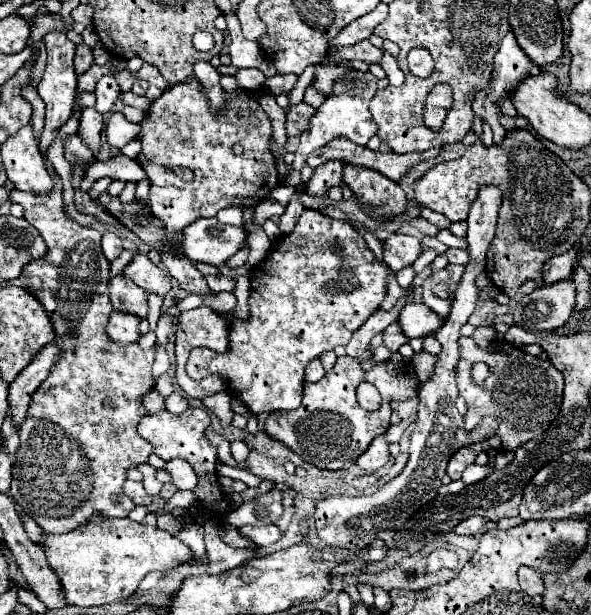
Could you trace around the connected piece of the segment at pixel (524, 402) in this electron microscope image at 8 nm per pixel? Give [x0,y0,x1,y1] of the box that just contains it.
[446,337,564,481]

